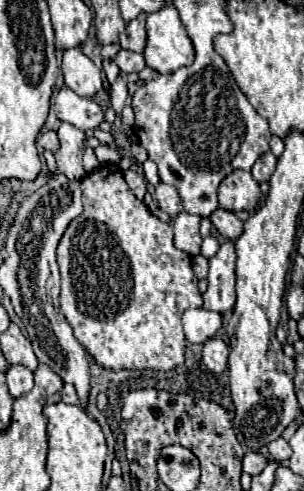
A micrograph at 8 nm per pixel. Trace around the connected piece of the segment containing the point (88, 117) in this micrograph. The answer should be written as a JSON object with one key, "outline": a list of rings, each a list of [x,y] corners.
{"outline":[[[62,87],[56,95],[54,109],[60,121],[74,125],[80,131],[96,129],[104,121],[104,113],[98,103],[88,97],[80,97],[68,87]]]}

